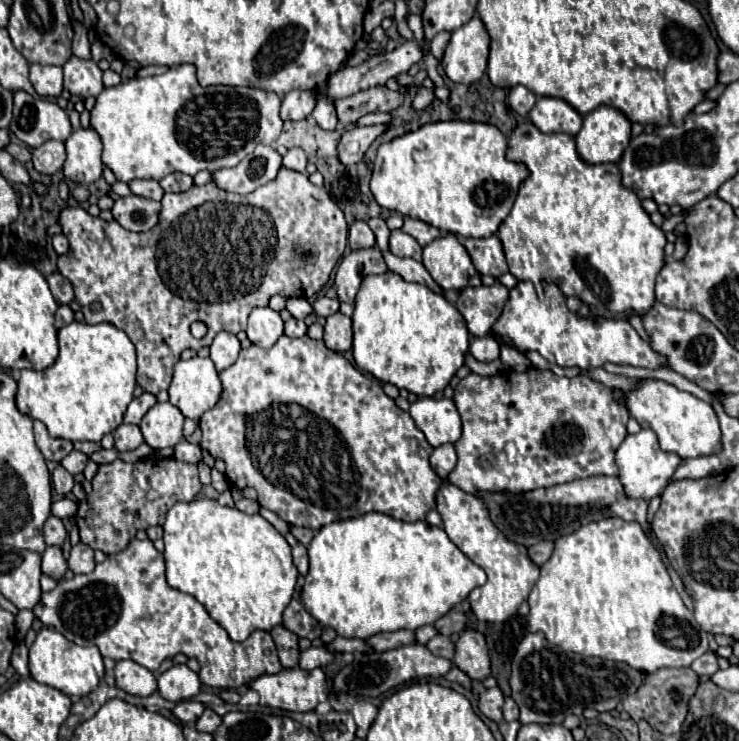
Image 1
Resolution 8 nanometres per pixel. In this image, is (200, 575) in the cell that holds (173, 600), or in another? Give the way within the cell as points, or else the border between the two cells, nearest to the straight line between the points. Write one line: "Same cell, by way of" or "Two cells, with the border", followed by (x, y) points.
Two cells, with the border (163, 554), (166, 563), (167, 583), (173, 589), (178, 589), (180, 592), (195, 597), (199, 603), (205, 606), (207, 613), (223, 629)

